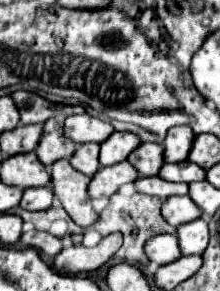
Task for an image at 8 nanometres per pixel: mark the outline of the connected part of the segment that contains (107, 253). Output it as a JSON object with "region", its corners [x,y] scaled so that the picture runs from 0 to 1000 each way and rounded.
{"region":[[[550,797],[477,811],[432,852],[386,852],[386,845],[323,845],[277,859],[241,914],[277,942],[350,942],[350,935],[423,935],[450,914],[468,914],[559,838]]]}

